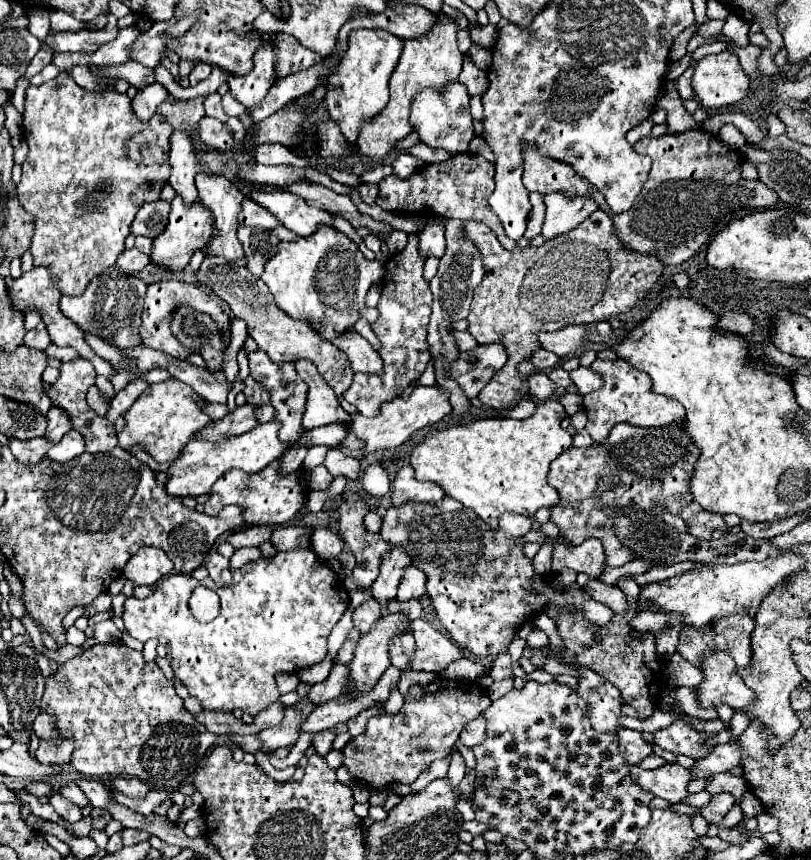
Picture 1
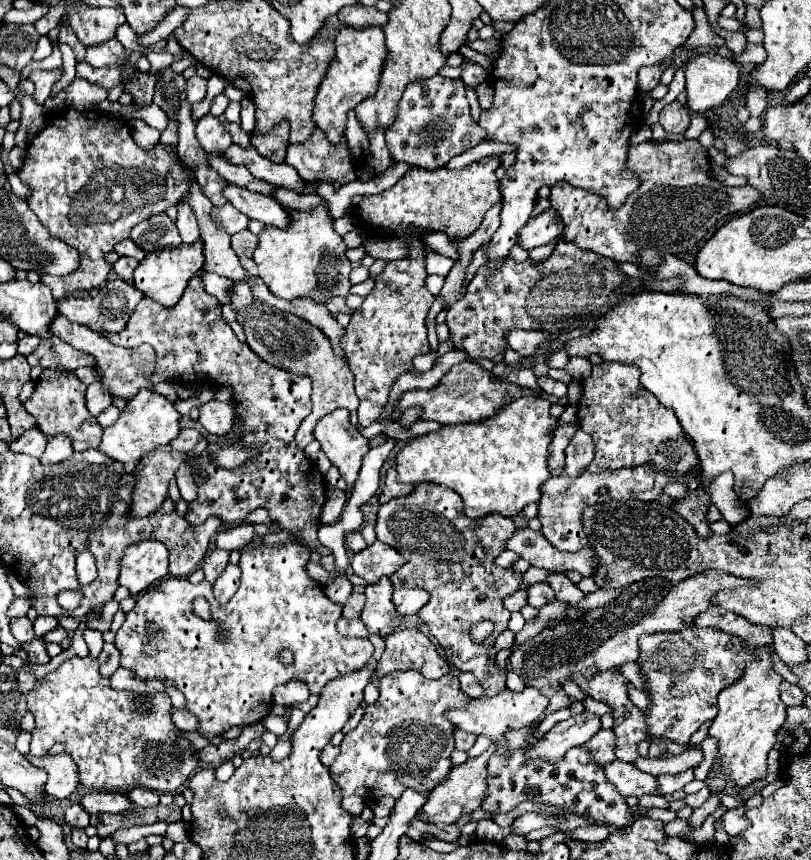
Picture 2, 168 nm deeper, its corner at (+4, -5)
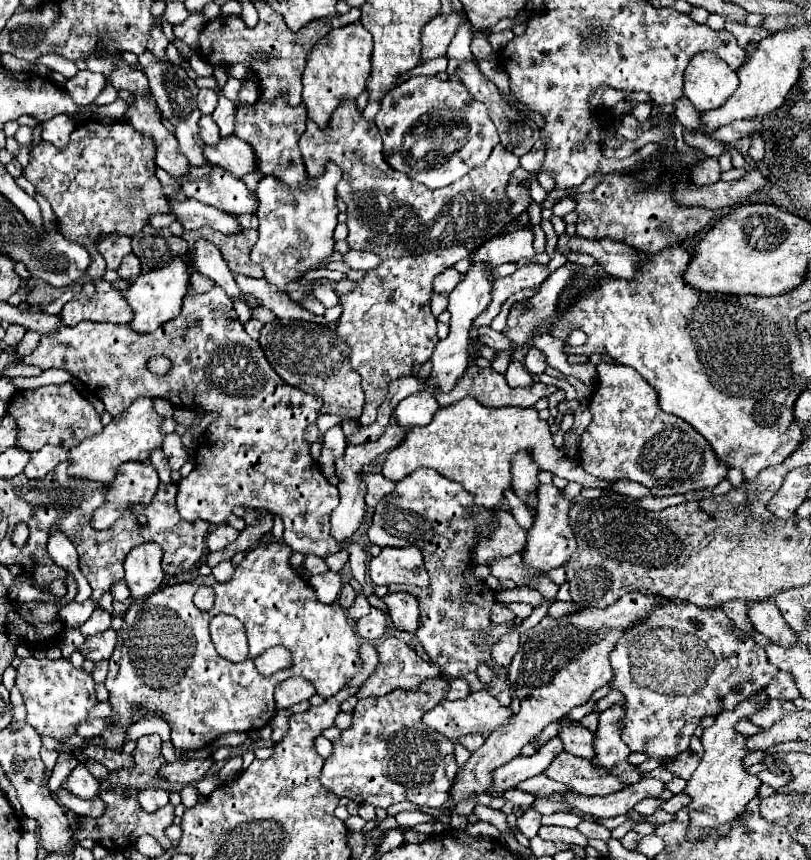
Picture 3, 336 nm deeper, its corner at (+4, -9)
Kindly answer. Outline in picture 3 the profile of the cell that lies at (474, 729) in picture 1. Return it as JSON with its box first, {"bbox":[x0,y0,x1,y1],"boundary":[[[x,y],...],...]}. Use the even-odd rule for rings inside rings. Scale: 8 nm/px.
{"bbox":[457,734,485,752],"boundary":[[[467,734],[467,736],[461,736],[457,742],[463,744],[469,752],[473,752],[473,750],[477,750],[485,742],[485,738],[481,734]]]}

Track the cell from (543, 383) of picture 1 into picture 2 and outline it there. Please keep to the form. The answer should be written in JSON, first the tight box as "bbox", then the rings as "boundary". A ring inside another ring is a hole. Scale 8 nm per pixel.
{"bbox":[507,368,539,390],"boundary":[[[515,368],[509,372],[507,376],[509,382],[513,384],[519,384],[523,388],[531,388],[531,390],[539,390],[539,384],[537,384],[537,376],[529,370],[529,368]]]}

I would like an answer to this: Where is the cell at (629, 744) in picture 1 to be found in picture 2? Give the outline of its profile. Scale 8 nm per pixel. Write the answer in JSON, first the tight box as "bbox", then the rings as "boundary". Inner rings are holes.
{"bbox":[583,730,615,766],"boundary":[[[599,730],[589,744],[583,744],[583,748],[589,750],[589,754],[597,760],[597,764],[605,766],[615,758],[615,734],[611,730]]]}

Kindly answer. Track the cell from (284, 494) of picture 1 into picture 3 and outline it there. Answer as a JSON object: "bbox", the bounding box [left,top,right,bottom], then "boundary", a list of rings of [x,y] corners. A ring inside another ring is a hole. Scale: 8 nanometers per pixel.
{"bbox":[23,286,341,558],"boundary":[[[213,286],[203,294],[189,292],[183,300],[181,314],[175,320],[165,322],[155,332],[147,334],[135,332],[131,324],[81,322],[73,328],[65,326],[61,332],[57,332],[57,336],[53,336],[53,340],[49,340],[49,336],[41,336],[37,350],[31,356],[25,356],[23,364],[39,366],[41,370],[63,368],[71,372],[71,376],[79,378],[101,398],[105,410],[111,416],[127,410],[129,404],[139,396],[165,398],[173,406],[201,406],[205,410],[219,410],[219,418],[197,438],[193,472],[179,482],[179,516],[187,522],[201,518],[211,524],[225,524],[237,506],[263,508],[267,512],[275,512],[283,520],[283,540],[293,548],[293,552],[327,558],[341,550],[339,542],[329,534],[329,516],[339,504],[339,492],[319,472],[309,454],[309,444],[303,438],[307,424],[317,420],[317,408],[321,408],[321,400],[287,384],[271,368],[263,350],[259,348],[259,342],[247,336],[233,310],[231,298],[225,296],[221,288]],[[153,356],[165,356],[171,360],[167,374],[157,376],[147,370],[147,360]]]}

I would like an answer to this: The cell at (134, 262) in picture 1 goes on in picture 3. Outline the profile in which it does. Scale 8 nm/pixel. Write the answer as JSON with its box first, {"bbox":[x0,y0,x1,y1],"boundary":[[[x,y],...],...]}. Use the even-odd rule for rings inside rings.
{"bbox":[117,254,141,280],"boundary":[[[133,254],[125,256],[117,272],[119,272],[119,276],[121,276],[123,280],[135,280],[135,278],[141,274],[141,264],[139,264],[137,256],[133,256]]]}

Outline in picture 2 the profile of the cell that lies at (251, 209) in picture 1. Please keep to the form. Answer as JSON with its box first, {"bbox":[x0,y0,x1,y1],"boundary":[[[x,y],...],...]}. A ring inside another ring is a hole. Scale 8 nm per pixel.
{"bbox":[213,202,249,234],"boundary":[[[229,202],[223,206],[213,206],[213,220],[217,220],[217,224],[229,234],[241,232],[249,224],[249,218],[245,214],[237,212],[237,208],[233,208],[233,204],[229,204]]]}

